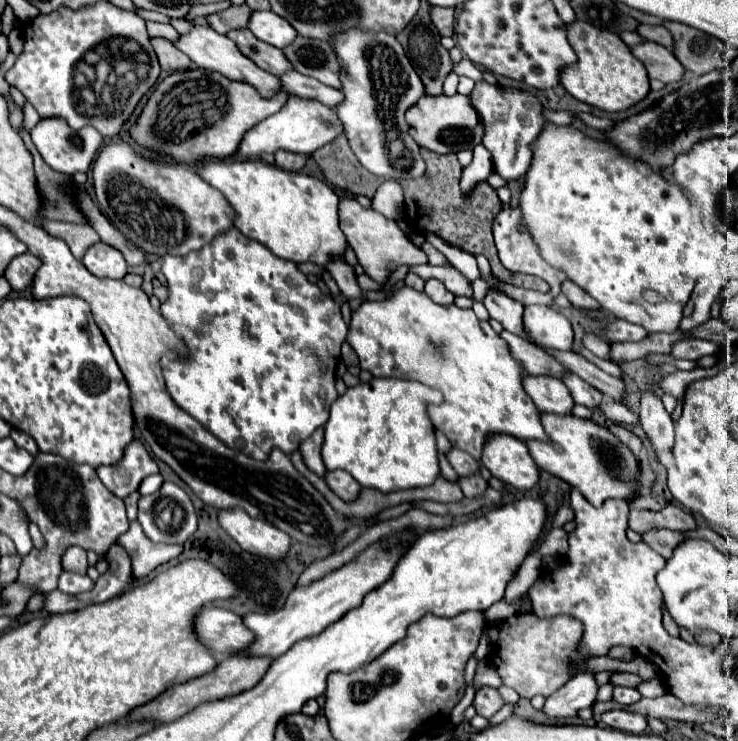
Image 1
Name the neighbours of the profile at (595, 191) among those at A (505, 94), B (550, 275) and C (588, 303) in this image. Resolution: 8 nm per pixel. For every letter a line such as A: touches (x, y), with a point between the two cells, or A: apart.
A: touches (532, 150)
B: touches (536, 245)
C: touches (585, 291)

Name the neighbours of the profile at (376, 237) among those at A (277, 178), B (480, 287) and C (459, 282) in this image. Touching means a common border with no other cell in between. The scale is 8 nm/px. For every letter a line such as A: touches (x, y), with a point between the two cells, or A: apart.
A: touches (339, 225)
B: apart
C: touches (418, 264)

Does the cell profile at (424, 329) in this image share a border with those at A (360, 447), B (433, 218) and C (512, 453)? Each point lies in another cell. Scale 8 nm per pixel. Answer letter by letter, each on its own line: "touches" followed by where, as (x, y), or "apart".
A: touches (426, 385)
B: apart
C: touches (495, 434)

